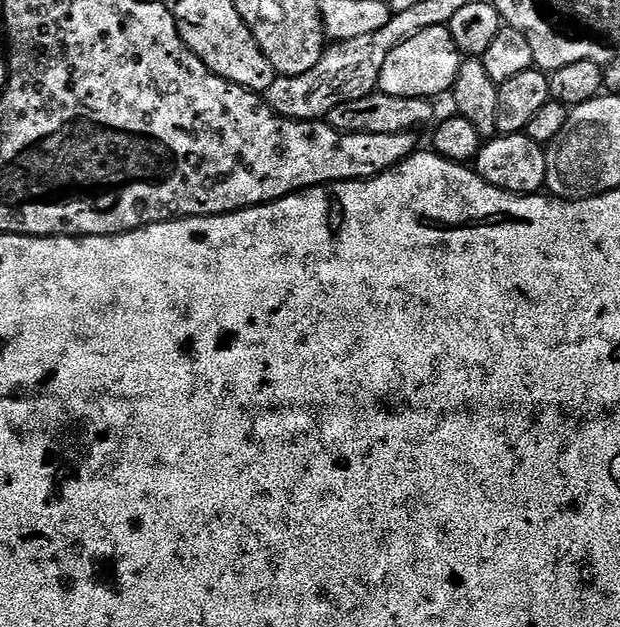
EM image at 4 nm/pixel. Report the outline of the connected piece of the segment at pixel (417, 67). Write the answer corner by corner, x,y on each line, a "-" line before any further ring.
447,26
428,27
420,35
412,35
412,39
400,43
384,59
377,92
408,99
438,99
441,93
449,94
453,90
463,60
464,54
456,47

